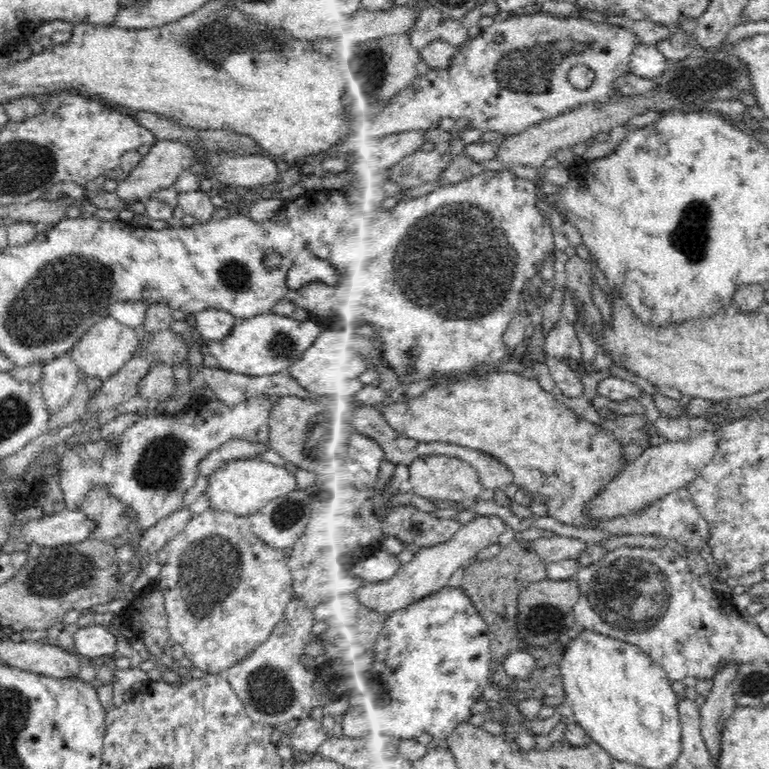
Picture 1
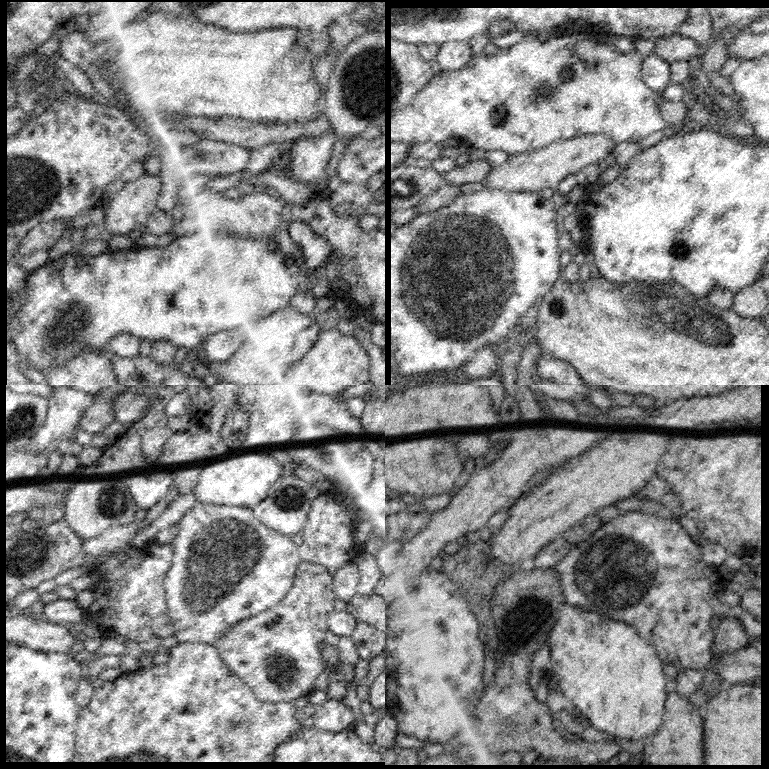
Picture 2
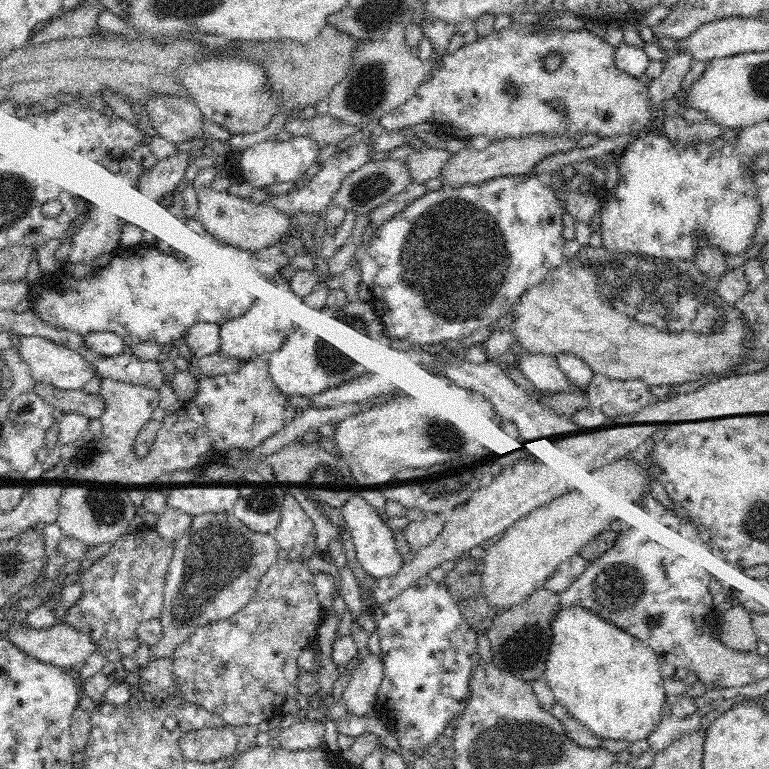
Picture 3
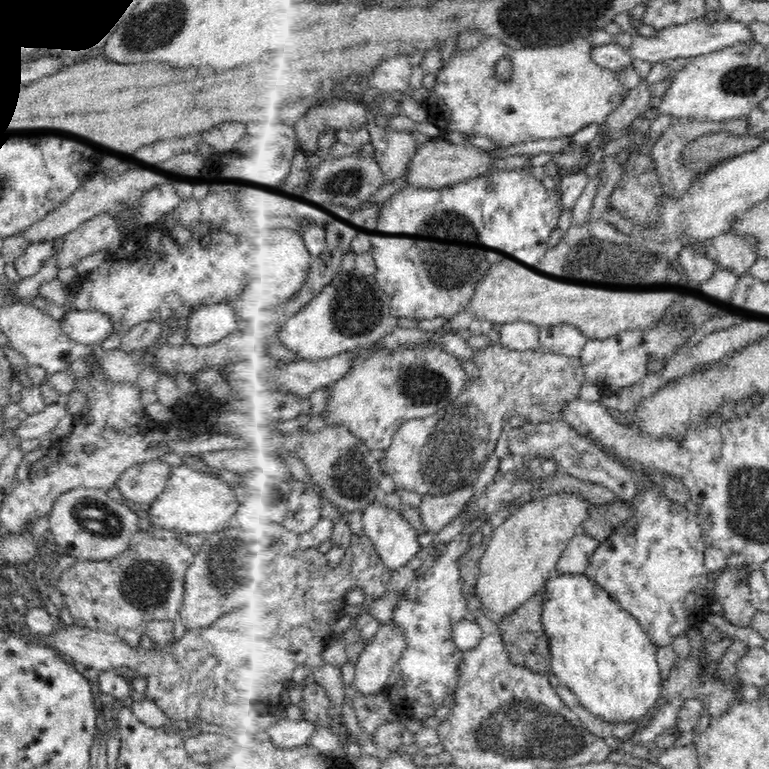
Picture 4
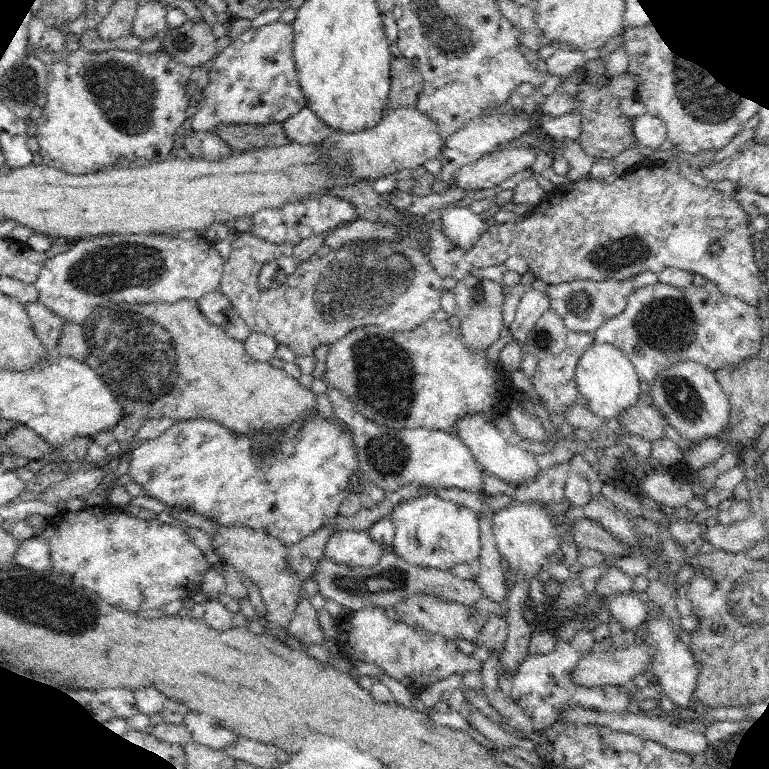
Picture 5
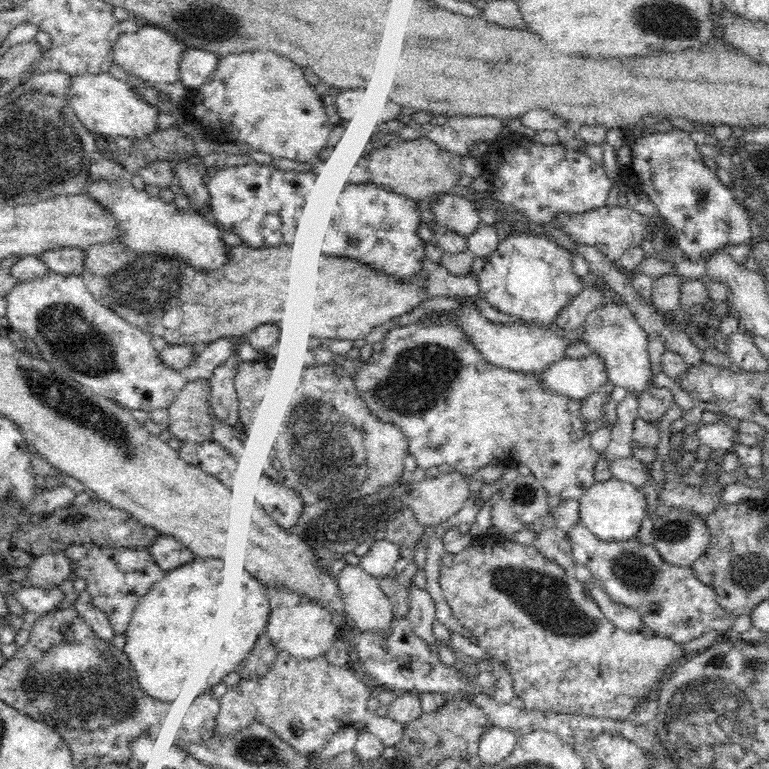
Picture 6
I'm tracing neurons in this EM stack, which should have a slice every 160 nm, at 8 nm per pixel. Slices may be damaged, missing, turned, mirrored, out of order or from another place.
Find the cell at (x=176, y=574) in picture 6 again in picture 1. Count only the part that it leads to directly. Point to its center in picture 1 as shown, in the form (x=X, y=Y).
(x=623, y=700)

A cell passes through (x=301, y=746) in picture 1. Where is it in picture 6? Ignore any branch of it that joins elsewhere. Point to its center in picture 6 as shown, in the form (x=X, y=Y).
(x=495, y=744)

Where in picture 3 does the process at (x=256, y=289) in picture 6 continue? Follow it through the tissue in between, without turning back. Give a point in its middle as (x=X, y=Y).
(x=660, y=324)

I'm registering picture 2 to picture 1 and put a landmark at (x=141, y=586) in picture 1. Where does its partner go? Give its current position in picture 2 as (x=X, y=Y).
(x=136, y=564)

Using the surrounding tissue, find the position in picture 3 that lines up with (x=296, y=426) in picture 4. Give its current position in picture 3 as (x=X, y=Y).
(x=274, y=454)

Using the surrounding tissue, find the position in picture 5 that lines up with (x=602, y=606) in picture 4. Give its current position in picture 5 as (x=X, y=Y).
(x=317, y=68)

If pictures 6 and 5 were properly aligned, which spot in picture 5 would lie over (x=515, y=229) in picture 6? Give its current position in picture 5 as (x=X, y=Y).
(x=399, y=579)

